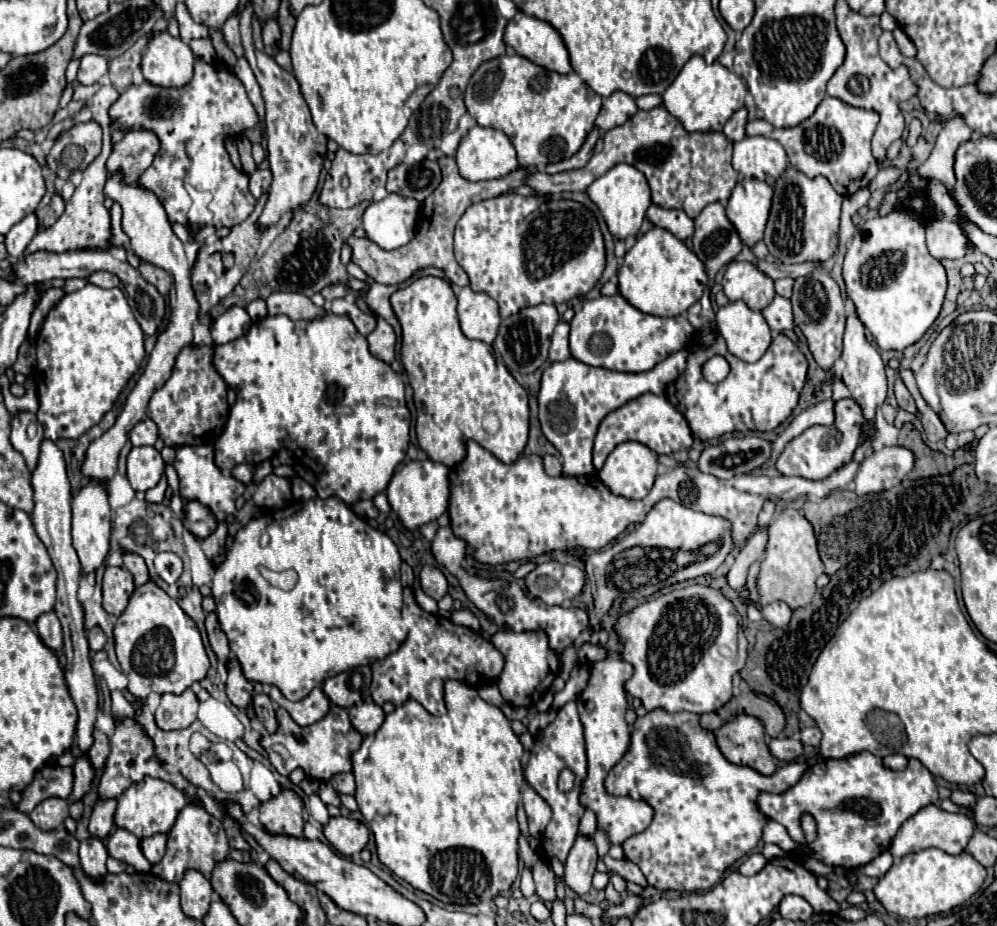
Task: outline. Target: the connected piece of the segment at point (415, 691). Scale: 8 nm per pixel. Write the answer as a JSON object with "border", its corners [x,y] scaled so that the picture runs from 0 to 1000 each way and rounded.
{"border":[[[412,636],[404,638],[404,671],[410,675],[404,697],[396,705],[390,705],[386,712],[380,712],[372,718],[372,753],[378,761],[384,761],[386,757],[402,761],[410,755],[416,755],[432,772],[444,772],[444,738],[448,733],[464,735],[476,744],[498,738],[498,731],[505,722],[505,707],[496,701],[496,697],[486,692],[470,677],[456,675],[450,668],[424,660],[416,651]]]}

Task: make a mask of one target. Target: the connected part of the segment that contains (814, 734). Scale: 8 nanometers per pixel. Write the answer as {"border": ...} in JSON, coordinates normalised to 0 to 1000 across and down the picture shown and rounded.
{"border":[[[809,785],[809,787],[803,787],[803,802],[805,805],[815,805],[819,807],[823,802],[823,789],[819,785]]]}

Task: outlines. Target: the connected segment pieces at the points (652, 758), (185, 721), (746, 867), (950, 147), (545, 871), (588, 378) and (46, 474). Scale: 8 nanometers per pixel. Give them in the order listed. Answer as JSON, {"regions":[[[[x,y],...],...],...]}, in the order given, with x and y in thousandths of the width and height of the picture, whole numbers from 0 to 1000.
{"regions":[[[[657,766],[647,774],[639,774],[629,813],[611,833],[607,841],[609,856],[617,861],[631,859],[635,863],[643,863],[651,867],[657,876],[655,887],[647,897],[633,902],[629,908],[625,908],[627,928],[641,934],[651,956],[655,956],[661,962],[709,962],[723,949],[725,941],[733,932],[743,928],[761,910],[769,882],[761,878],[757,869],[759,859],[763,854],[783,856],[791,852],[801,843],[807,830],[809,830],[809,824],[795,822],[779,830],[775,837],[767,839],[753,828],[731,824],[723,815],[721,807],[717,805],[715,792],[703,787],[701,772],[691,768],[671,770],[665,766]]],[[[188,744],[182,751],[172,751],[165,748],[161,753],[161,761],[155,768],[155,779],[161,787],[172,789],[172,787],[186,787],[198,776],[198,766],[200,757],[192,744]]],[[[755,921],[755,923],[751,923],[751,925],[743,932],[741,943],[743,943],[743,945],[757,945],[757,943],[761,943],[767,934],[769,934],[769,928],[767,928],[763,921]]],[[[964,126],[952,129],[946,135],[946,141],[942,144],[938,159],[932,167],[932,172],[920,183],[920,189],[926,193],[942,193],[952,206],[956,204],[958,189],[956,189],[956,167],[960,159],[968,152],[972,152],[976,141],[966,133]]],[[[541,928],[535,936],[535,949],[537,949],[537,958],[539,958],[539,969],[545,975],[555,975],[559,973],[559,964],[557,964],[557,943],[553,938],[553,934],[545,928]]],[[[689,377],[671,383],[665,392],[657,394],[653,401],[647,403],[621,403],[603,396],[593,396],[587,392],[579,392],[579,388],[571,386],[569,390],[553,392],[543,407],[543,422],[541,422],[541,455],[545,470],[557,481],[557,485],[565,494],[565,511],[567,513],[591,513],[597,509],[593,500],[595,489],[595,474],[603,455],[617,442],[625,440],[627,435],[647,427],[657,424],[665,427],[669,416],[685,403],[689,396]]],[[[43,474],[41,476],[41,489],[37,504],[31,515],[33,524],[33,567],[47,591],[51,606],[57,614],[57,651],[55,651],[55,662],[63,675],[63,705],[65,705],[65,738],[69,742],[69,751],[79,768],[79,779],[77,779],[77,805],[81,811],[87,811],[93,802],[93,783],[99,766],[99,753],[97,753],[97,740],[91,722],[91,707],[89,707],[89,697],[85,688],[85,660],[83,653],[77,647],[79,630],[83,623],[83,614],[77,602],[77,595],[71,589],[71,524],[67,515],[67,502],[63,487],[57,483],[55,476]]]]}

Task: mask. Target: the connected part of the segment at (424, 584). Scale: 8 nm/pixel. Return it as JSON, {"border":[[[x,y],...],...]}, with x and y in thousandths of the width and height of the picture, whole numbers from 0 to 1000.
{"border":[[[424,612],[420,627],[422,627],[422,636],[436,649],[440,649],[448,640],[448,625],[438,612]]]}

